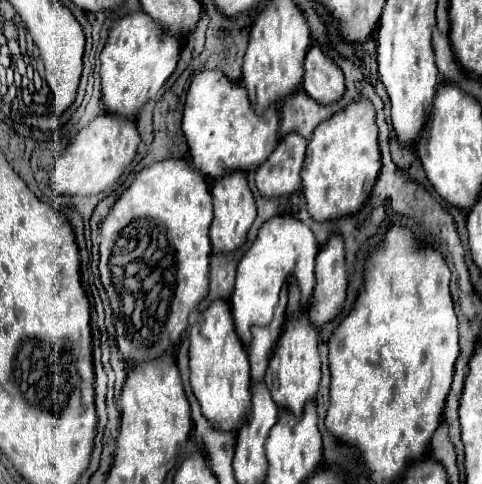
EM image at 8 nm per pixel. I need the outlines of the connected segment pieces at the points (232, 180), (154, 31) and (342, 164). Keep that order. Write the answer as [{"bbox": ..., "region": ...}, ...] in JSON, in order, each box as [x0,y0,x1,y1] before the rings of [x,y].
[{"bbox":[210,171,256,253],"region":[[[230,171],[224,179],[216,179],[212,185],[212,199],[214,199],[214,219],[210,225],[210,243],[216,253],[228,253],[240,247],[246,241],[246,233],[256,217],[254,195],[248,187],[246,175],[242,171]]]},{"bbox":[100,11,182,119],"region":[[[144,11],[126,15],[110,27],[106,45],[100,55],[102,103],[106,111],[134,119],[142,109],[142,105],[148,103],[174,73],[180,61],[182,41],[176,35],[164,35],[164,33],[166,31],[158,27],[158,23],[154,23],[154,19],[150,19],[150,15],[146,15]]]},{"bbox":[302,99,382,221],"region":[[[354,99],[316,127],[308,141],[302,167],[302,193],[314,221],[350,215],[364,205],[382,167],[378,149],[376,113],[368,99]]]}]

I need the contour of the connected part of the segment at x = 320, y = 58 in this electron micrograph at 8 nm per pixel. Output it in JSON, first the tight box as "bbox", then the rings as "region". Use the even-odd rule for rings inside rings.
{"bbox":[302,43,344,105],"region":[[[312,43],[306,53],[302,87],[316,103],[324,105],[338,101],[344,93],[344,75],[340,67],[320,49],[318,43]]]}

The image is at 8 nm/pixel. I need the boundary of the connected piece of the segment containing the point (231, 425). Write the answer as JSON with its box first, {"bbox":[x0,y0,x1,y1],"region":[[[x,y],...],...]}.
{"bbox":[188,299,250,431],"region":[[[216,299],[202,313],[202,327],[198,333],[188,333],[190,339],[190,383],[204,415],[220,429],[234,431],[250,409],[250,365],[248,353],[238,339],[230,315],[230,305]]]}

